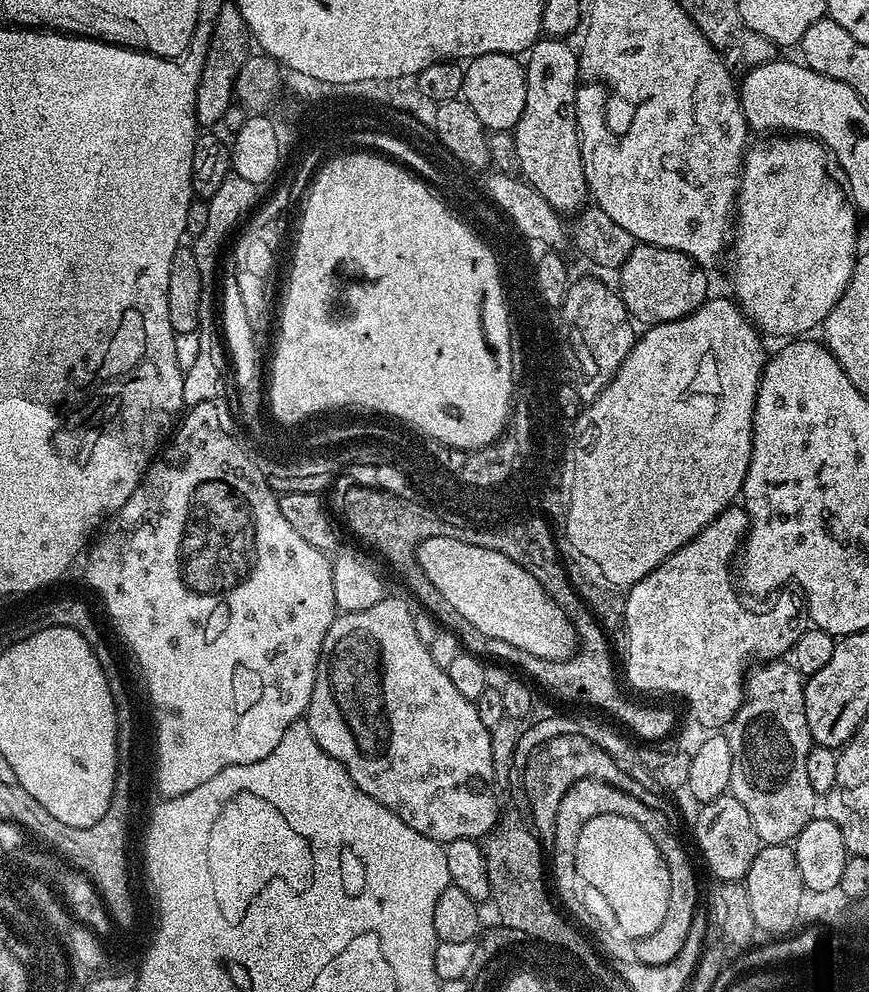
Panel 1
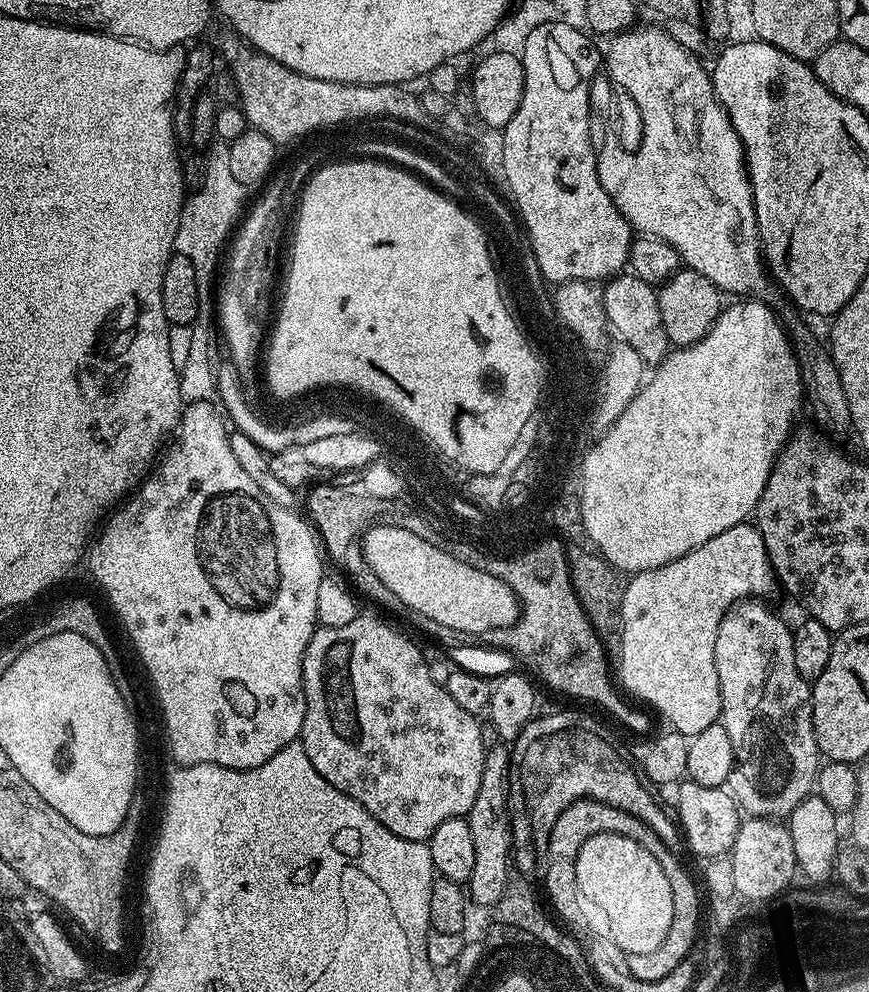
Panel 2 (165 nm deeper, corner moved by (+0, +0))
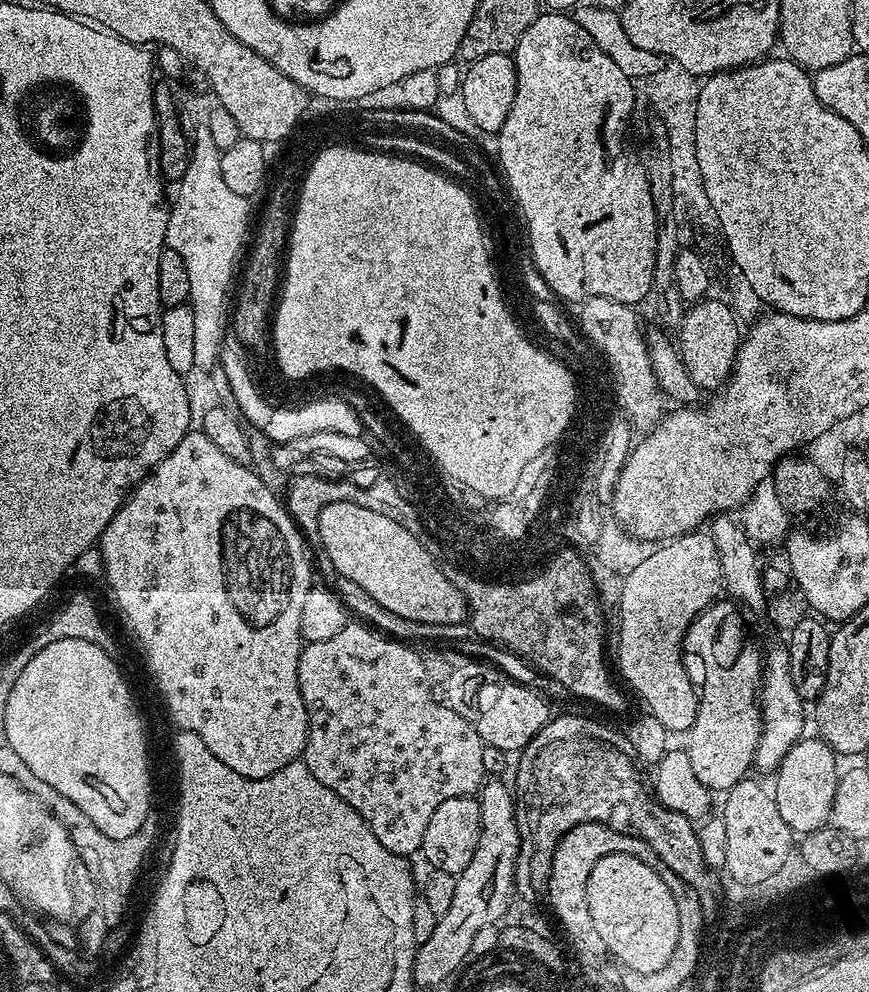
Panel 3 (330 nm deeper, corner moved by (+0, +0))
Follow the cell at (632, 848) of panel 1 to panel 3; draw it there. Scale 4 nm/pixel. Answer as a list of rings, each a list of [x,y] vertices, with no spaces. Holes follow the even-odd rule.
[[[606,854],[606,858],[598,858],[586,882],[586,900],[590,915],[596,916],[595,929],[604,933],[606,946],[620,964],[630,966],[640,974],[654,974],[670,962],[670,956],[678,946],[678,906],[674,906],[674,894],[670,894],[666,882],[662,882],[646,862],[630,854]]]

